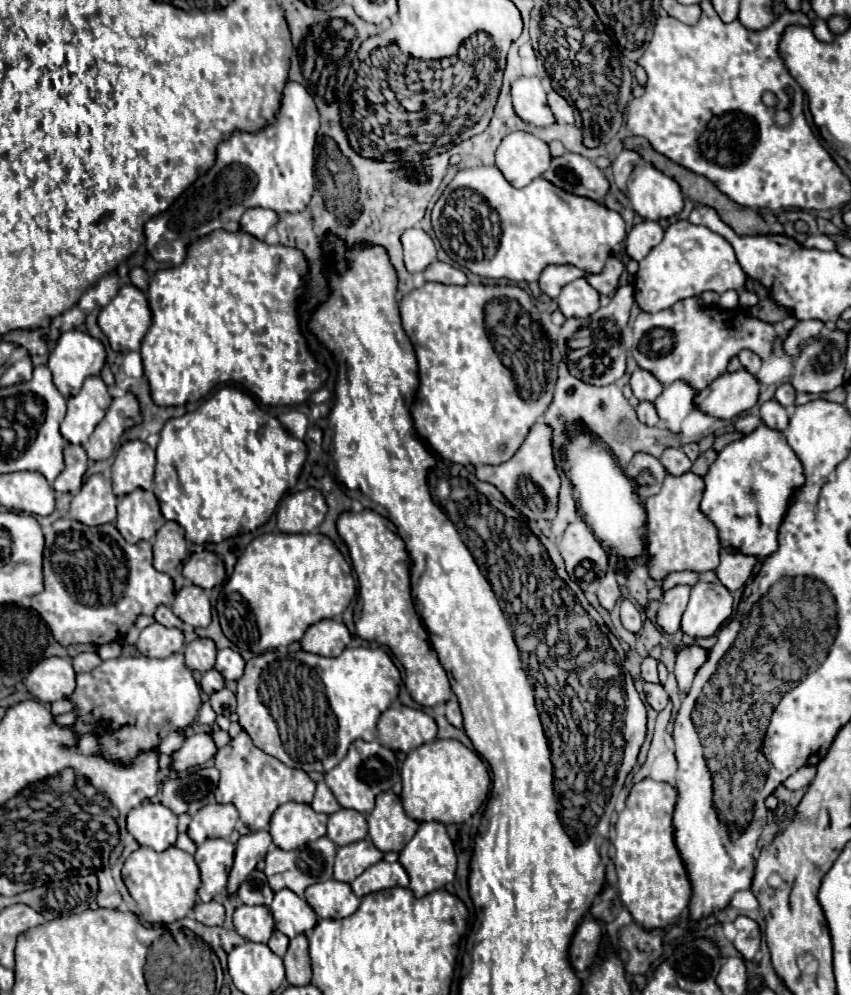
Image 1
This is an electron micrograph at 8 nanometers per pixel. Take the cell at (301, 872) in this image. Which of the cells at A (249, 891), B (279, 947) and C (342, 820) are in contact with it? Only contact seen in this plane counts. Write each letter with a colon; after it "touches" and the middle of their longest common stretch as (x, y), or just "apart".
A: touches (267, 882)
B: apart
C: touches (331, 840)

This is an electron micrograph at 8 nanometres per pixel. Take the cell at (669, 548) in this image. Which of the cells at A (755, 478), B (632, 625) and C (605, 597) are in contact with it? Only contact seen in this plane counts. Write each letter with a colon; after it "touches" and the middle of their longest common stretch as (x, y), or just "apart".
A: touches (705, 514)
B: apart
C: apart

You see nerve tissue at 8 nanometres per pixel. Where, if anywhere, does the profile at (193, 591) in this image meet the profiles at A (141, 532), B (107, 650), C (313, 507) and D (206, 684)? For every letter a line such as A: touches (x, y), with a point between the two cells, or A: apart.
A: apart
B: apart
C: apart
D: apart

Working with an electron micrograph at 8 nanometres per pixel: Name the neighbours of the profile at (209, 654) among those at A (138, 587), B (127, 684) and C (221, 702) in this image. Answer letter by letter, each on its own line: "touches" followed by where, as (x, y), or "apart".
A: apart
B: touches (185, 664)
C: apart

